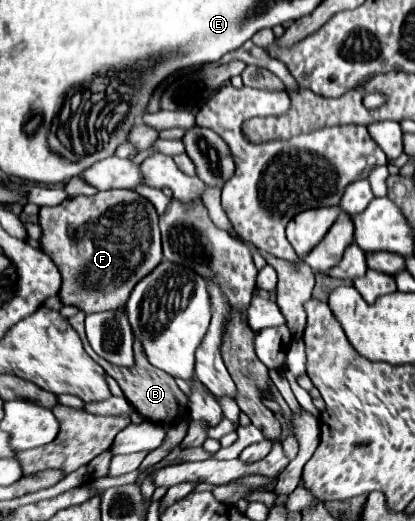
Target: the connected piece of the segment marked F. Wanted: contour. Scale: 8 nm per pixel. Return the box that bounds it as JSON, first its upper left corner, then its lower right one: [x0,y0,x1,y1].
[40,190,162,314]

